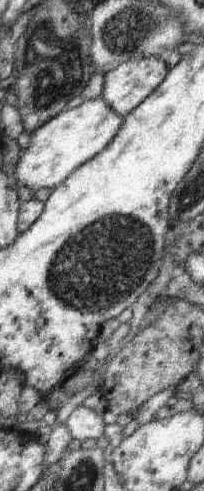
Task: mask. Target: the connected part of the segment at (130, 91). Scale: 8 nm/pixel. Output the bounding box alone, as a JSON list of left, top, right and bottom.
[102,58,169,116]

